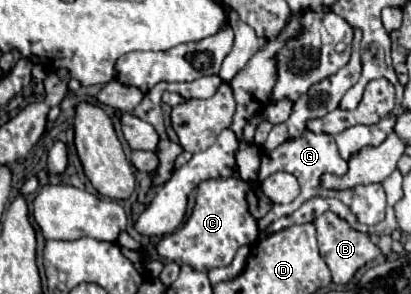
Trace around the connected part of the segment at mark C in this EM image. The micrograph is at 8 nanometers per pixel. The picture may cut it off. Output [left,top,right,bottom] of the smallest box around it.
[157,177,259,273]

